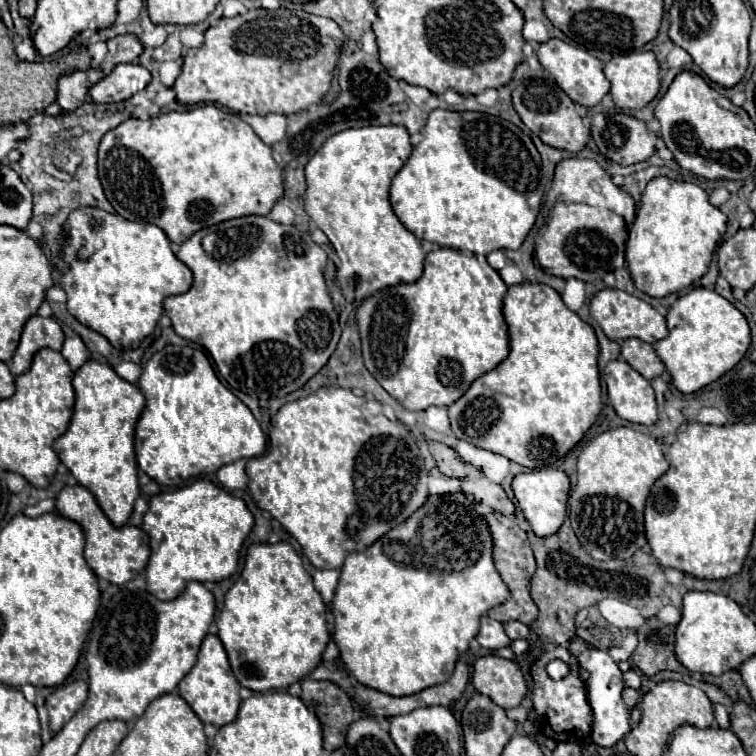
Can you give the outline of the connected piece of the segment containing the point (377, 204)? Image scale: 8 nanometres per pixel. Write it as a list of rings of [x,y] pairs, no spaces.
[[[367,126],[329,136],[305,166],[305,212],[335,248],[341,260],[335,272],[337,288],[351,304],[361,304],[383,288],[417,282],[423,274],[421,242],[399,222],[389,204],[391,178],[409,154],[409,134],[403,126]]]

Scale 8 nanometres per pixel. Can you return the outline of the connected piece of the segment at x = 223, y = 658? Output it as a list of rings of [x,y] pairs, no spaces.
[[[213,634],[205,636],[195,666],[179,682],[177,688],[179,688],[179,696],[193,708],[193,712],[197,714],[197,718],[203,724],[213,724],[213,726],[221,728],[237,718],[237,710],[239,710],[239,702],[241,702],[241,696],[239,696],[241,684],[235,680],[229,660],[227,660],[227,652],[217,636],[213,636]]]

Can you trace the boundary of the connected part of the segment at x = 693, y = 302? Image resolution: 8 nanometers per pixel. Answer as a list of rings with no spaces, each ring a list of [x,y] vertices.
[[[693,288],[679,296],[665,318],[669,336],[655,344],[655,352],[669,370],[673,386],[683,394],[697,392],[721,378],[745,356],[751,344],[751,330],[745,316],[729,300],[709,288]]]

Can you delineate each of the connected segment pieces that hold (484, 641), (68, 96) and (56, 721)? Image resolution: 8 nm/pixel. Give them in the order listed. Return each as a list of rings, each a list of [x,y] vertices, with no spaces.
[[[481,616],[481,630],[477,634],[477,642],[485,648],[491,648],[491,650],[511,644],[511,640],[507,638],[507,634],[503,630],[503,624],[489,618],[489,616]]]
[[[85,70],[85,72],[71,72],[59,78],[59,88],[57,88],[57,106],[59,106],[59,116],[65,116],[69,112],[75,112],[83,102],[85,102],[85,92],[103,78],[99,70]]]
[[[83,680],[61,684],[51,696],[47,696],[51,730],[53,732],[61,730],[63,724],[73,718],[73,714],[83,706],[85,700],[87,700],[87,684]]]

